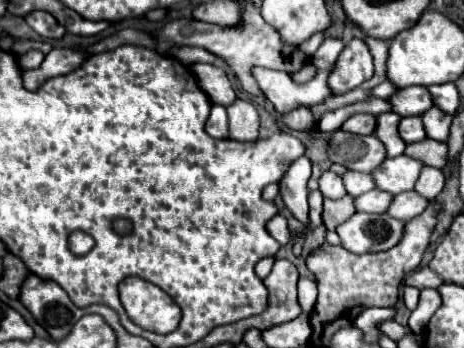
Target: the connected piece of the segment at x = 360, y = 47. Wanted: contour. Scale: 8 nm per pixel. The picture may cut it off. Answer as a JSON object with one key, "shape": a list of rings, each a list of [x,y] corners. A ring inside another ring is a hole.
{"shape":[[[351,38],[351,50],[343,50],[341,58],[327,80],[327,86],[333,94],[345,94],[365,80],[373,76],[373,60],[369,48],[361,42]]]}

